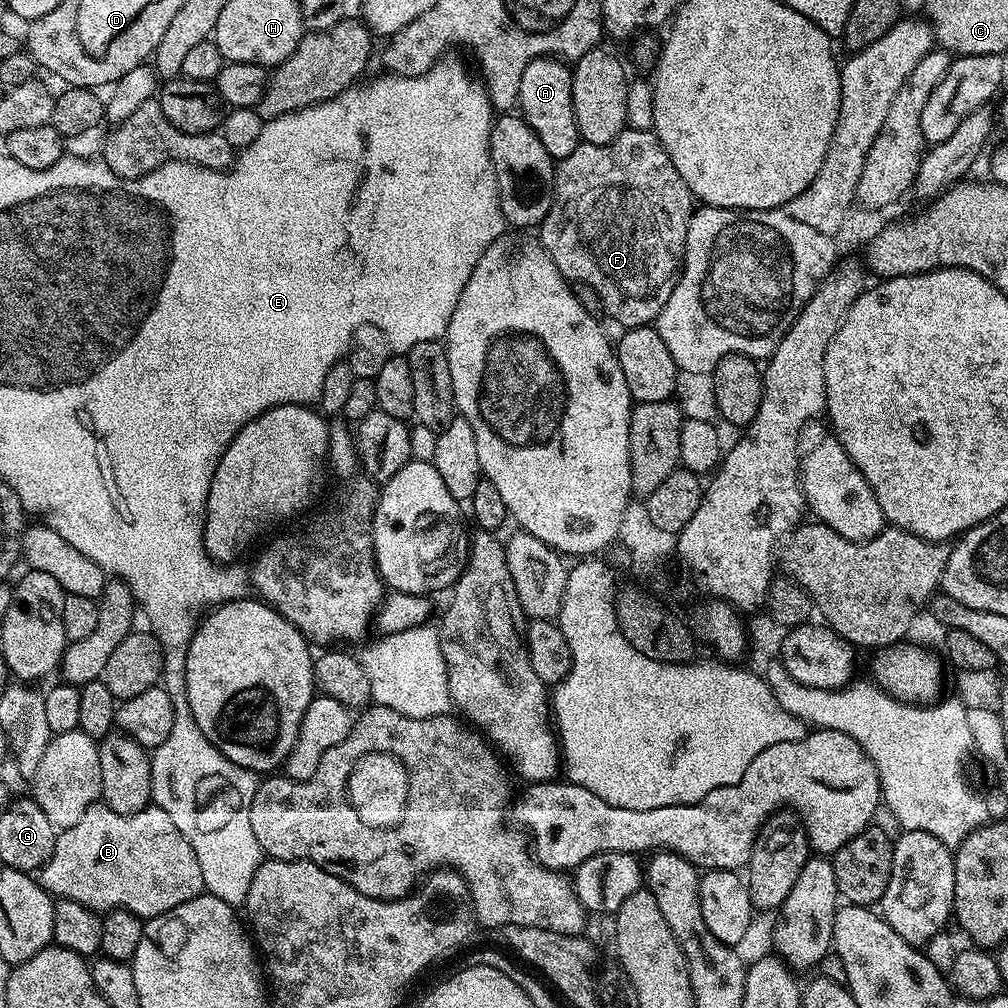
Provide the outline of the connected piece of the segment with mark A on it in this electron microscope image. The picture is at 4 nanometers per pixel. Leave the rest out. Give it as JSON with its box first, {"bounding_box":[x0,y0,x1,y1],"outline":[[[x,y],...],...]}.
{"bounding_box":[518,56,581,161],"outline":[[[539,56],[530,62],[530,66],[526,66],[520,83],[518,112],[534,130],[534,134],[542,138],[542,146],[546,146],[553,161],[565,160],[581,143],[580,131],[574,118],[572,68],[555,56]]]}

